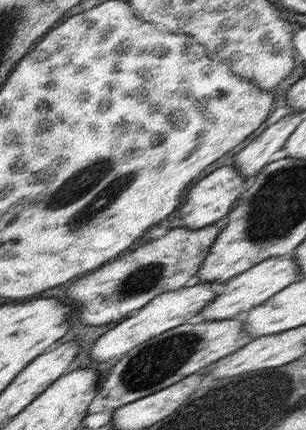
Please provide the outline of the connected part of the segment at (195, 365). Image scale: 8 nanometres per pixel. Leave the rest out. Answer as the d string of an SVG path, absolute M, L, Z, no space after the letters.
M242 317L224 319L224 321L189 321L174 327L174 330L164 331L161 335L138 344L126 352L112 367L110 375L97 391L87 413L102 413L107 409L116 409L152 395L174 385L182 378L201 371L208 364L238 351L254 338L242 329L243 322Z

